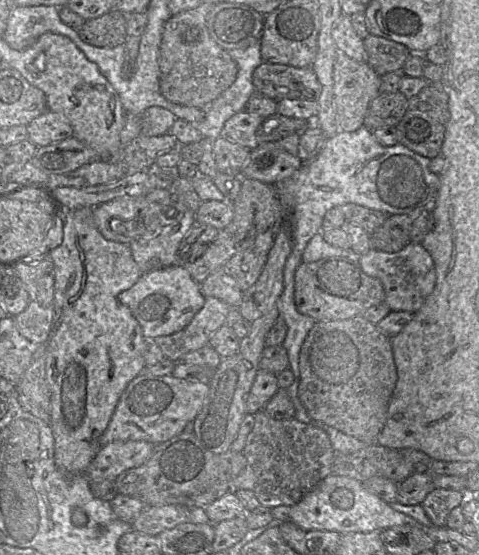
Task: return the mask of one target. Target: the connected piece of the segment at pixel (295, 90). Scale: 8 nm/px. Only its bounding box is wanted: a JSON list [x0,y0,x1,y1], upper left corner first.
[253,62,322,101]

